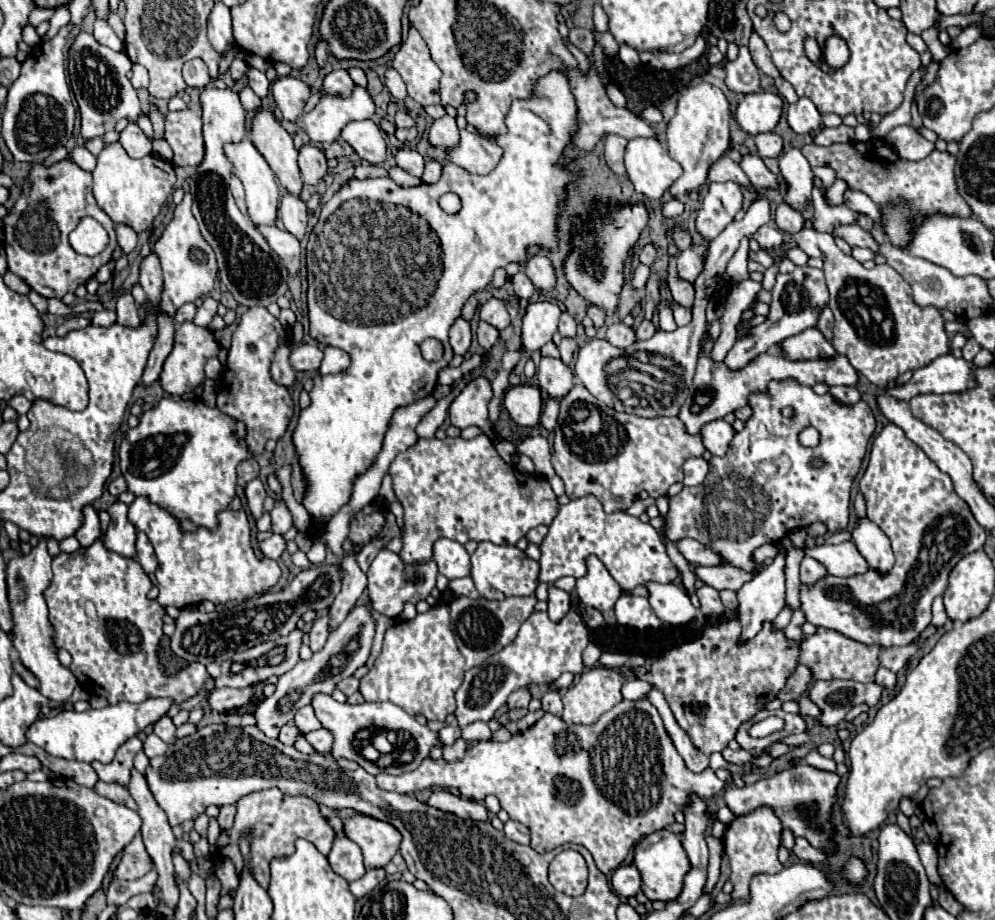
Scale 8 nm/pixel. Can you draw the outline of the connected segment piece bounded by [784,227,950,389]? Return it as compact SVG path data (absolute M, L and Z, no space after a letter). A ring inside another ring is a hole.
M812 227L800 229L796 235L784 235L786 239L798 243L798 247L810 255L810 257L820 257L824 261L826 269L826 285L830 289L830 301L828 307L834 313L834 339L832 345L840 355L846 355L852 367L870 379L874 385L884 389L890 381L894 381L898 375L906 371L916 371L920 367L926 367L932 363L936 357L946 355L950 351L950 341L944 329L944 319L936 307L920 307L912 299L912 289L910 285L900 277L898 271L894 271L890 265L876 265L874 269L866 269L862 263L858 263L854 257L844 255L838 245L834 243L834 237L828 233L818 233ZM854 285L854 293L846 293L846 289Z

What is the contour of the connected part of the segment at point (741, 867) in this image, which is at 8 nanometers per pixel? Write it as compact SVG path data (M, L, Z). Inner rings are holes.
M758 807L748 815L734 817L734 821L726 827L726 833L722 837L724 851L730 859L730 881L734 885L732 899L734 901L746 901L748 899L748 887L754 875L758 873L778 873L782 871L782 863L778 861L778 847L780 847L780 833L782 833L782 823L772 811L772 807Z

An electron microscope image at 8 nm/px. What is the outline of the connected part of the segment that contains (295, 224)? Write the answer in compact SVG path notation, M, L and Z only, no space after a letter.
M286 193L280 201L280 217L284 221L284 227L288 233L292 233L298 241L302 241L308 225L306 217L306 203L300 197L294 197Z

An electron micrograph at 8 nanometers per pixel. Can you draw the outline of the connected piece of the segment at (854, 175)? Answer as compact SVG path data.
M872 139L868 143L836 143L830 147L820 147L820 145L804 145L802 147L804 157L810 161L810 165L824 165L830 163L830 167L836 171L838 179L844 179L848 183L850 189L858 189L864 191L874 203L878 205L886 205L886 203L894 203L894 207L884 207L884 231L890 237L890 241L896 247L904 247L910 241L910 229L916 221L920 221L926 215L932 213L946 213L946 215L960 215L960 217L968 217L972 213L972 209L968 207L968 203L958 195L956 191L956 181L954 181L954 165L956 159L952 155L948 155L946 151L932 151L926 159L922 161L906 161L902 157L898 157L894 153L892 147L888 147L884 141L880 139Z

